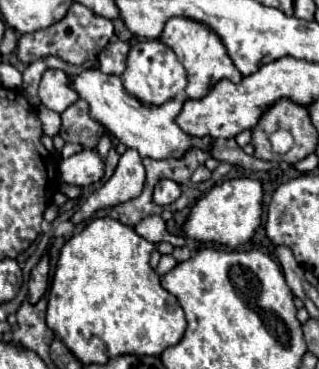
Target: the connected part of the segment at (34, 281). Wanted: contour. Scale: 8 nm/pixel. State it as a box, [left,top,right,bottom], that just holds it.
[29,254,49,304]

